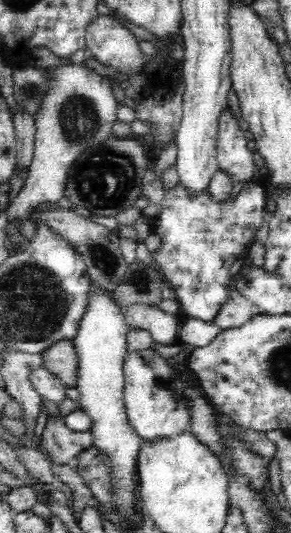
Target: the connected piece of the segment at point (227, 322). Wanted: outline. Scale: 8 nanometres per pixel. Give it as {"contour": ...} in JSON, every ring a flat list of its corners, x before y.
{"contour":[[232,284,230,297,214,316,212,322,220,329,227,330,230,328,240,327,242,323,248,321,255,314,254,306,248,302,248,299,241,295]]}

